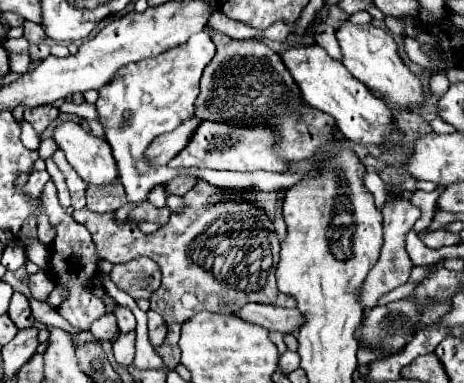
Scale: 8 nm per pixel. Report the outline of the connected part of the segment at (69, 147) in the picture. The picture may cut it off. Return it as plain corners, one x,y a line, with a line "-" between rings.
62,121
54,129
56,145
66,153
68,163
88,183
112,183
118,177
112,149
92,133
86,133
80,123

